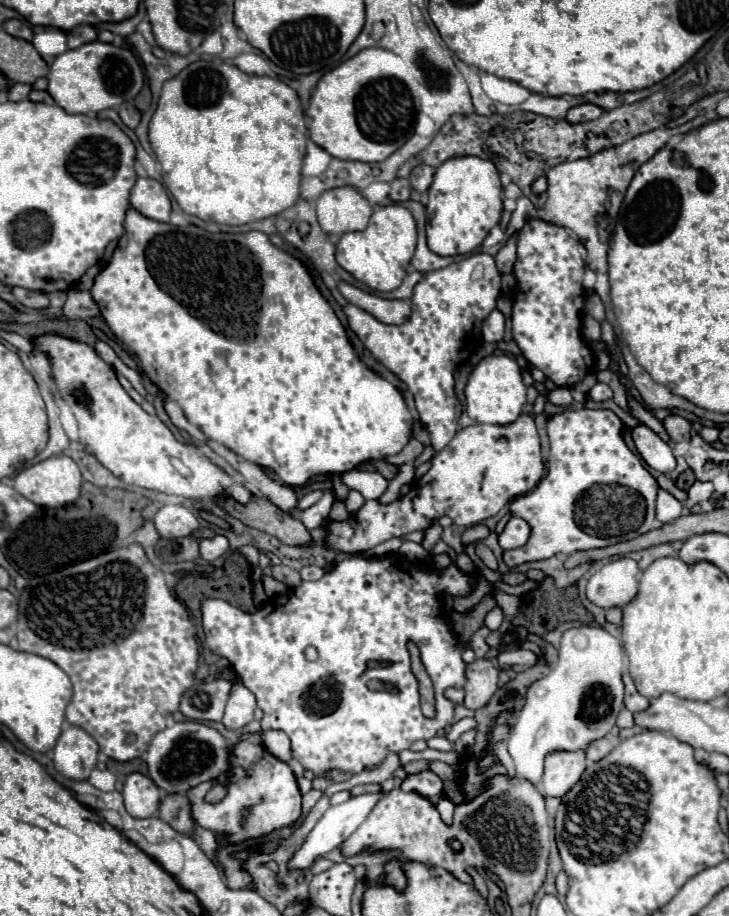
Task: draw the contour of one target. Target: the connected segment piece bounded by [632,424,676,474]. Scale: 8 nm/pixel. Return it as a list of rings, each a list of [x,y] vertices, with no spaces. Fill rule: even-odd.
[[[638,424],[636,428],[632,428],[632,440],[636,444],[638,454],[644,458],[644,462],[650,468],[664,472],[664,474],[674,470],[676,460],[674,460],[672,448],[656,432],[652,432],[648,426]]]

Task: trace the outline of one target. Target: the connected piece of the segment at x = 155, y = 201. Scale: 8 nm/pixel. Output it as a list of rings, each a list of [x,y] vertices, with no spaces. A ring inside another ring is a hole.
[[[138,178],[132,192],[130,192],[130,204],[140,214],[158,220],[168,222],[170,218],[170,198],[164,190],[164,186],[154,178]]]

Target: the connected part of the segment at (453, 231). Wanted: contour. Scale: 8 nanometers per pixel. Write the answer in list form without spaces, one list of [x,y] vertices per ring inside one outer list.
[[[478,156],[448,158],[436,168],[434,182],[428,188],[426,236],[428,248],[438,256],[470,254],[482,244],[486,234],[500,222],[502,184],[496,166]]]

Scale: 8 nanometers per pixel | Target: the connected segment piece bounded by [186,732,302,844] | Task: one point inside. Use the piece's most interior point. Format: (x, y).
(263, 796)

